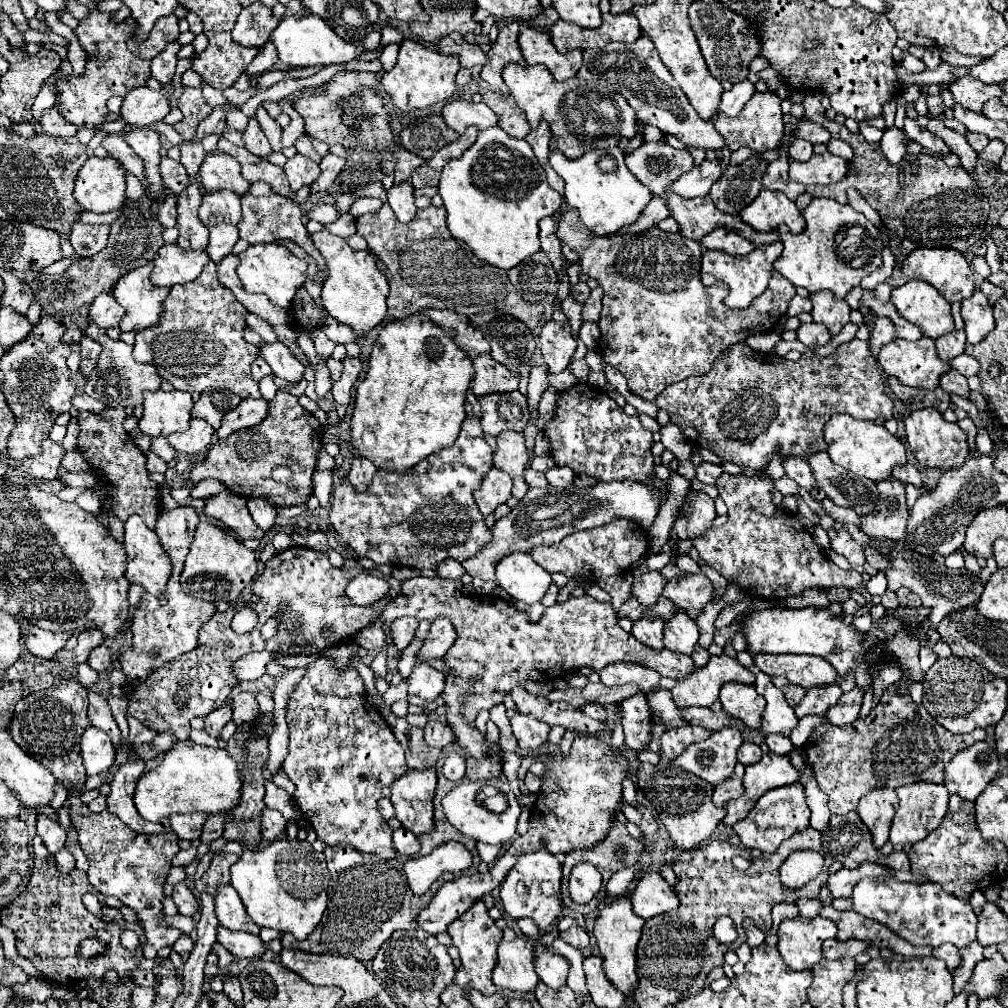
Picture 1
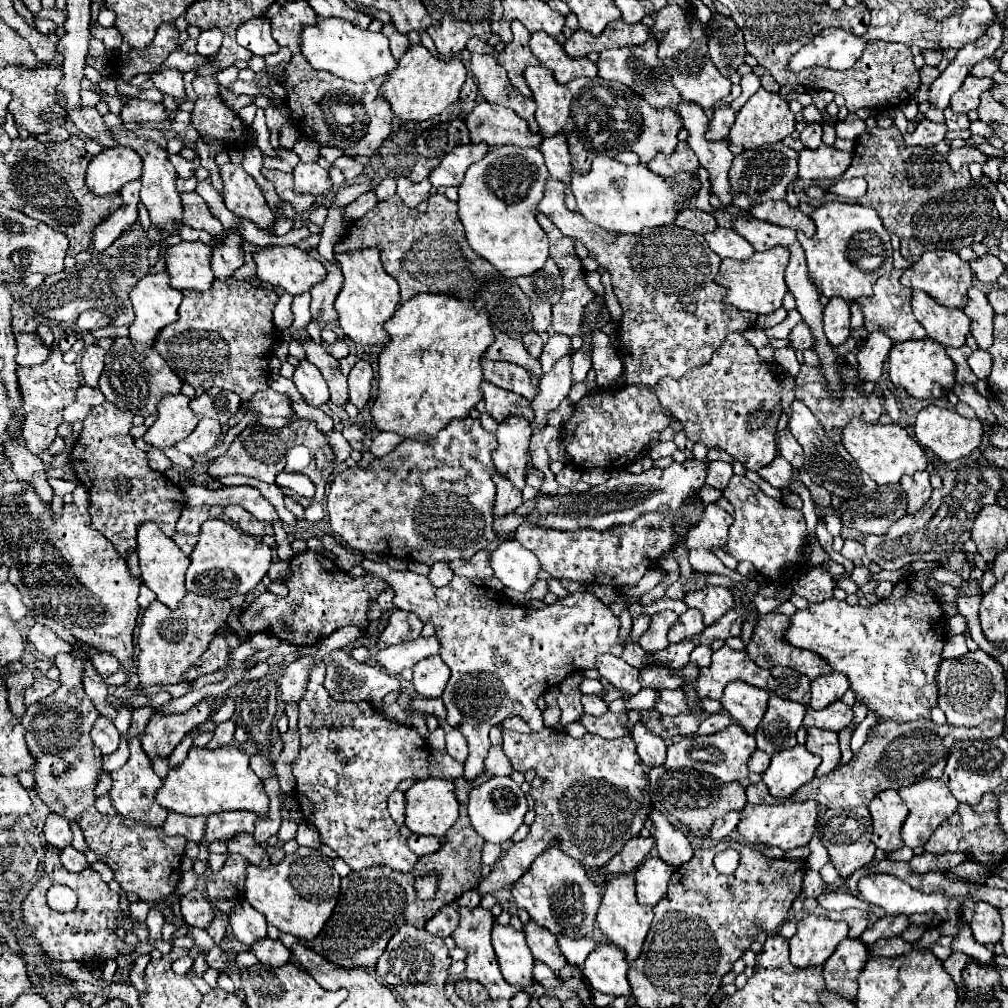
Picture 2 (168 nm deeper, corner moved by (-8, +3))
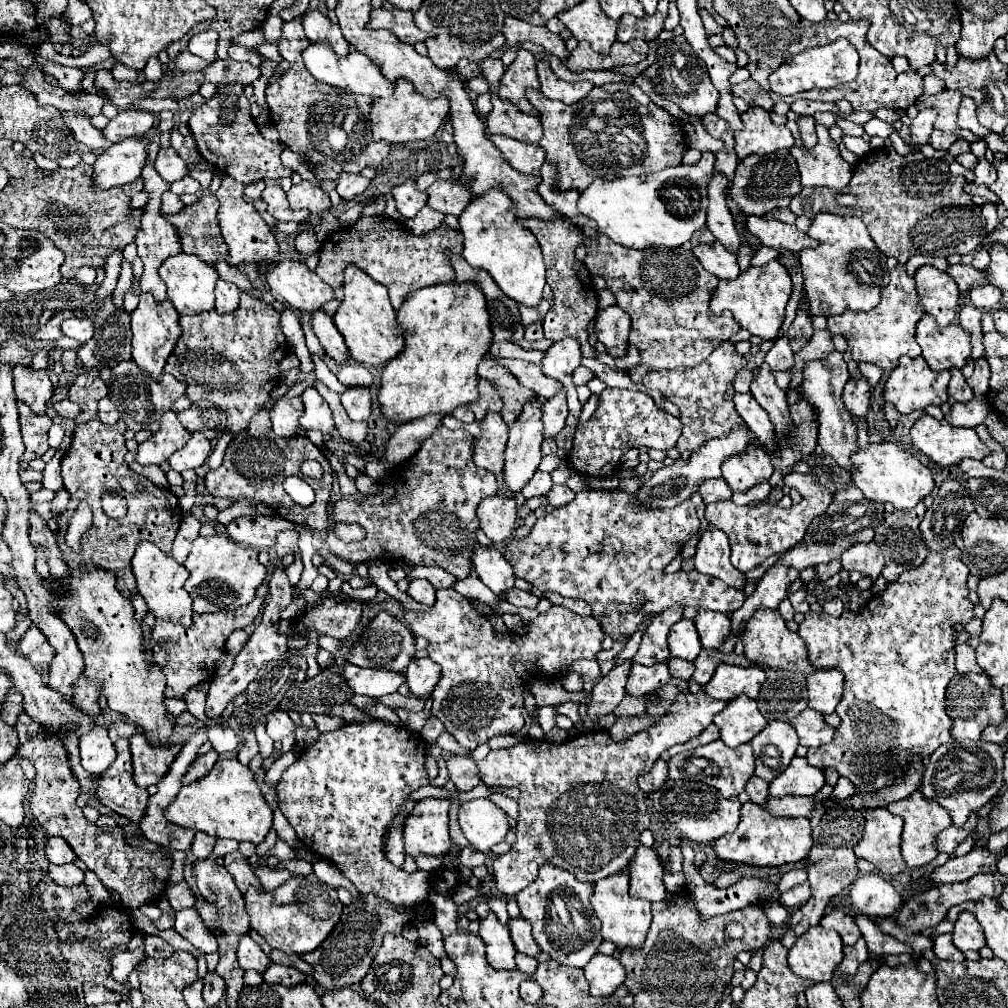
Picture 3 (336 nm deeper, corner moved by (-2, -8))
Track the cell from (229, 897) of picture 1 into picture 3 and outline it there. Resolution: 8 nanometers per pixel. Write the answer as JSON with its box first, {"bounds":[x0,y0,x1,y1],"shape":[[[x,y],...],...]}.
{"bounds":[237,935,269,973],"shape":[[[245,935],[239,943],[239,949],[237,949],[237,961],[239,961],[239,967],[243,971],[249,971],[249,969],[255,969],[257,973],[265,973],[265,969],[269,967],[269,957],[261,951],[261,947],[249,937]]]}

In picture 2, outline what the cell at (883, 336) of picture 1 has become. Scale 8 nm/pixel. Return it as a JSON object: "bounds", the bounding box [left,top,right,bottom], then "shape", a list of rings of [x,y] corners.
{"bounds":[857,332,893,382],"shape":[[[871,332],[869,338],[863,342],[857,362],[859,362],[859,378],[877,382],[883,374],[883,364],[893,346],[893,340],[887,338],[885,332]]]}

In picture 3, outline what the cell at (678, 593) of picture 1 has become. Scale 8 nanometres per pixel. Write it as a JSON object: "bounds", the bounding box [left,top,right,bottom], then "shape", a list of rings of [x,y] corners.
{"bounds":[695,609,731,649],"shape":[[[699,609],[695,625],[705,649],[719,649],[731,633],[731,619],[725,613]]]}

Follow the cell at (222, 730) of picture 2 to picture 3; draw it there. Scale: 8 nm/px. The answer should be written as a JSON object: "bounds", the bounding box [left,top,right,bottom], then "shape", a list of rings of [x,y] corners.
{"bounds":[183,751,217,785],"shape":[[[209,751],[207,755],[201,755],[201,757],[197,757],[193,763],[191,763],[191,767],[189,767],[189,771],[185,773],[185,777],[183,777],[183,785],[189,785],[189,783],[193,783],[193,781],[197,781],[197,779],[201,779],[201,777],[205,777],[211,769],[213,769],[213,765],[215,765],[215,761],[217,761],[217,753],[215,751]]]}

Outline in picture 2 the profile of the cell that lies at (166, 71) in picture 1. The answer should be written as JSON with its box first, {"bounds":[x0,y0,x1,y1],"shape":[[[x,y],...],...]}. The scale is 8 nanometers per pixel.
{"bounds":[151,68,185,98],"shape":[[[165,68],[161,72],[155,72],[151,76],[153,84],[157,90],[173,96],[173,98],[183,98],[185,90],[183,90],[183,74],[175,68]]]}

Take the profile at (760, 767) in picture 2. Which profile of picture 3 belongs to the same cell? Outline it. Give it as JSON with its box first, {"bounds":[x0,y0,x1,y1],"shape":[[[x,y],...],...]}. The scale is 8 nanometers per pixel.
{"bounds":[745,775,769,805],"shape":[[[755,775],[749,779],[745,791],[747,791],[749,799],[757,805],[765,805],[769,801],[769,783],[765,783],[763,779],[759,779]]]}

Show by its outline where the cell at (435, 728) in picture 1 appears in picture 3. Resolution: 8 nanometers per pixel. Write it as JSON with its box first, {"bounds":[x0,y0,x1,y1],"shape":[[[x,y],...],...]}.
{"bounds":[447,755,481,791],"shape":[[[451,755],[447,759],[447,769],[451,773],[451,781],[455,783],[457,791],[471,791],[481,783],[479,773],[477,773],[477,765],[469,757]]]}

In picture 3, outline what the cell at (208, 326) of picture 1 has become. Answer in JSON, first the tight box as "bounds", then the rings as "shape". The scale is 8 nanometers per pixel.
{"bounds":[165,293,289,433],"shape":[[[241,293],[241,303],[233,315],[219,315],[213,309],[213,311],[193,315],[193,317],[185,315],[179,319],[179,323],[181,323],[183,335],[181,335],[175,351],[167,359],[165,373],[171,373],[175,379],[185,381],[189,385],[187,397],[193,403],[207,399],[207,401],[215,403],[217,407],[221,407],[227,413],[229,431],[233,431],[233,433],[243,431],[249,425],[251,417],[259,409],[265,407],[265,401],[271,395],[273,387],[277,387],[281,383],[279,361],[289,353],[289,349],[287,349],[287,339],[279,329],[279,313],[265,301],[255,299],[247,293]]]}

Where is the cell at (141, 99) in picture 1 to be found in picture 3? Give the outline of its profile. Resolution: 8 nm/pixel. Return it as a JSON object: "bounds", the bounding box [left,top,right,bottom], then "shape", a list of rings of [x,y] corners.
{"bounds":[103,109,153,143],"shape":[[[123,109],[115,119],[107,123],[103,129],[103,137],[111,143],[119,143],[129,137],[145,135],[153,127],[153,115],[147,111],[135,111],[135,109]]]}

